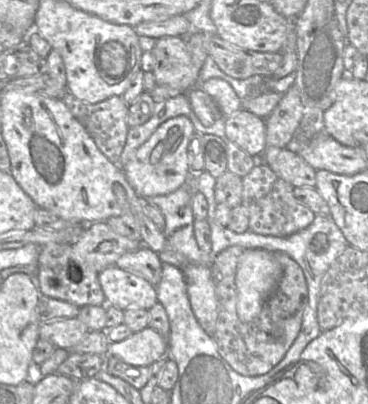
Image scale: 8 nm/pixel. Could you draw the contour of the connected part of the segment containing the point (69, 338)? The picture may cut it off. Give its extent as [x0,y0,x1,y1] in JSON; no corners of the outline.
[39,318,87,349]

